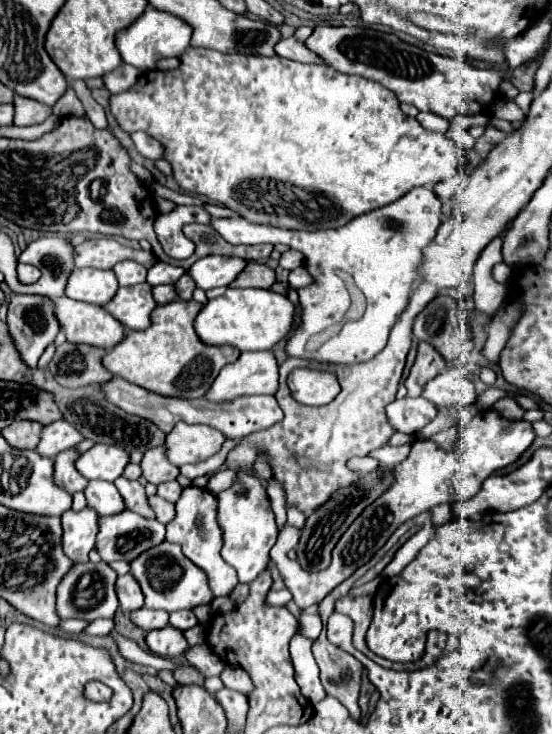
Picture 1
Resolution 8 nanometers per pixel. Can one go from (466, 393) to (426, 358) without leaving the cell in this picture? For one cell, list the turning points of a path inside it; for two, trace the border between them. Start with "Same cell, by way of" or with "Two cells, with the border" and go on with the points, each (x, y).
Two cells, with the border (421, 396), (423, 388), (426, 386), (426, 383), (434, 379), (436, 375), (443, 373), (448, 367)

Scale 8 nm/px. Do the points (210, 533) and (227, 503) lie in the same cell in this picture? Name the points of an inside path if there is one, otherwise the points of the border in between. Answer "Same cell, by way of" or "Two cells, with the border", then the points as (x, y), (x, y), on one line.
Two cells, with the border (216, 496), (217, 522), (223, 539), (221, 554), (224, 561), (236, 569), (239, 582)

